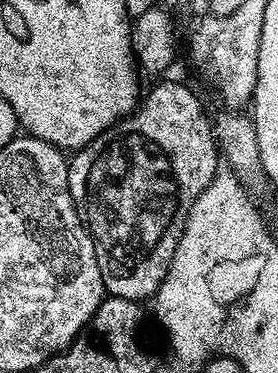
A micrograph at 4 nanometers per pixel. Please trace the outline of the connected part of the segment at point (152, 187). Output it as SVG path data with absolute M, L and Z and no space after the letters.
M160 79L160 84L148 96L146 93L138 110L78 149L67 165L71 197L95 244L99 278L103 281L104 289L112 296L136 302L143 302L146 296L147 299L154 297L159 291L173 262L173 254L181 242L193 202L201 190L213 182L221 168L221 153L213 124L209 116L207 120L207 112L198 94L179 80L165 79Z

